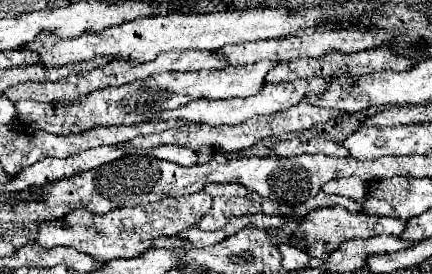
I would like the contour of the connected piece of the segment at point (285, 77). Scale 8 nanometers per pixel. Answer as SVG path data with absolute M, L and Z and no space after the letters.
M376 47L370 51L358 51L358 53L330 53L324 55L320 59L298 59L294 63L288 61L280 61L278 65L274 65L268 75L266 75L266 83L280 83L280 81L294 81L298 77L302 79L312 79L312 77L338 77L338 75L366 75L366 73L374 73L374 71L382 71L382 69L392 69L392 71L406 71L414 67L414 61L404 59L394 55L390 49L386 47Z

